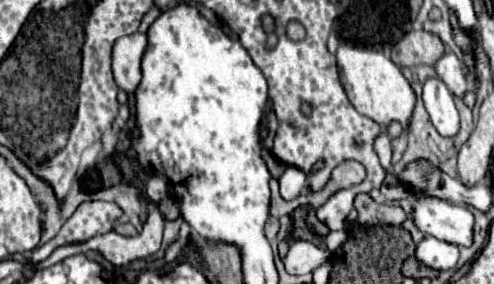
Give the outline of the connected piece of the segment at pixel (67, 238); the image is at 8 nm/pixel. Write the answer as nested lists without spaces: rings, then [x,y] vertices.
[[[91,200],[91,202],[81,202],[77,210],[73,212],[71,218],[65,220],[63,228],[55,236],[55,240],[47,242],[45,246],[37,248],[25,259],[25,263],[37,263],[43,258],[47,258],[57,246],[71,244],[71,242],[85,242],[97,234],[107,234],[115,220],[121,218],[123,210],[115,202],[103,202],[103,200]]]

